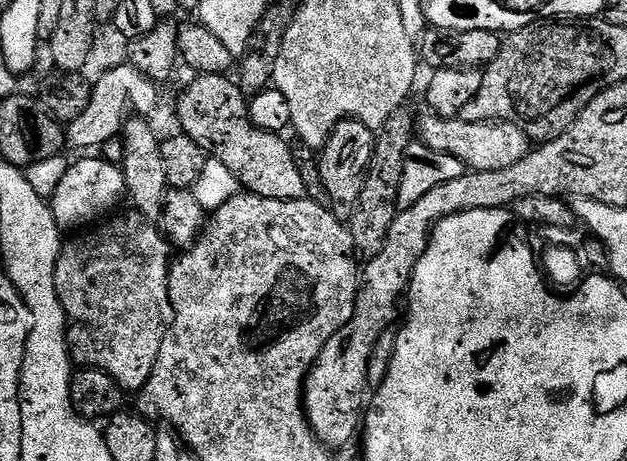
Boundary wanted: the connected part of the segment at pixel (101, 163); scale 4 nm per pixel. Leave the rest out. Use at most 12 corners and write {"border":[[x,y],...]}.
{"border":[[73,160],[50,198],[56,226],[80,231],[126,197],[120,165]]}

